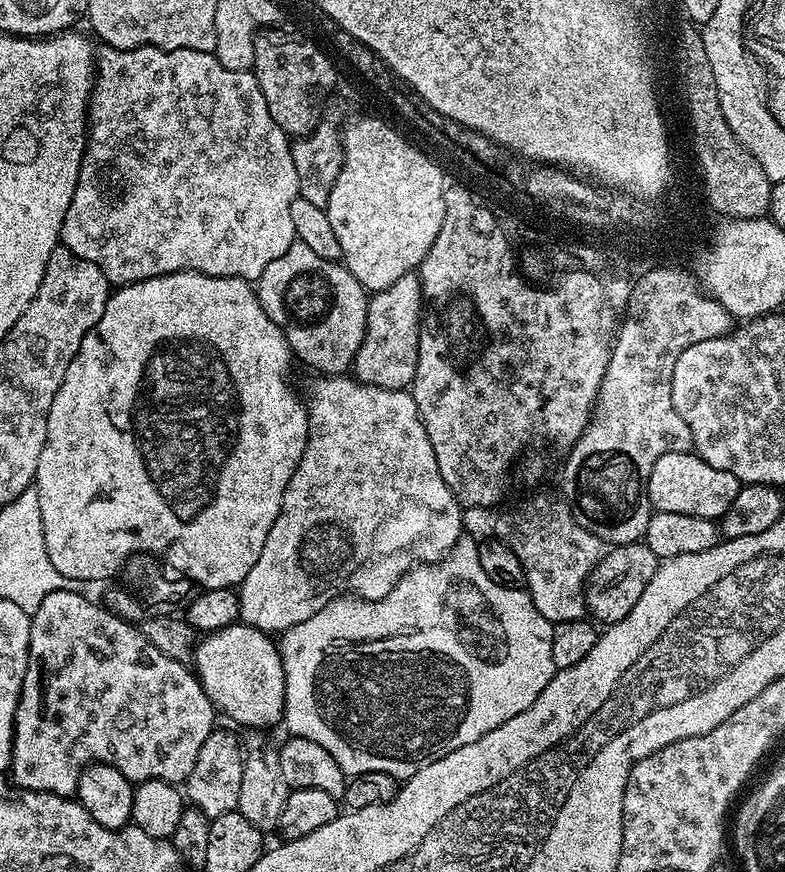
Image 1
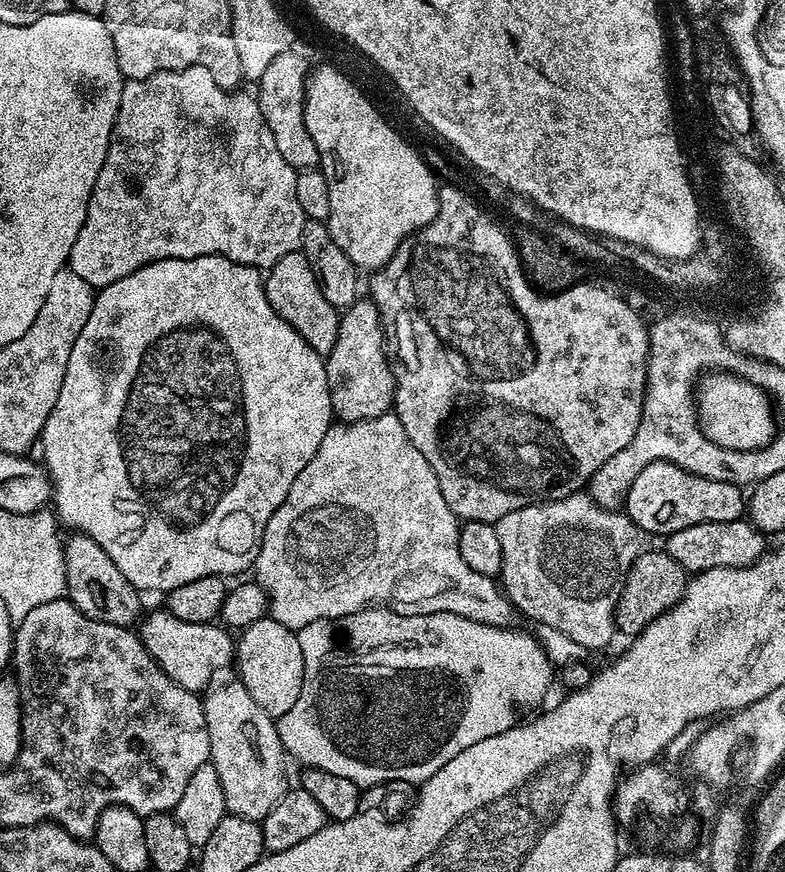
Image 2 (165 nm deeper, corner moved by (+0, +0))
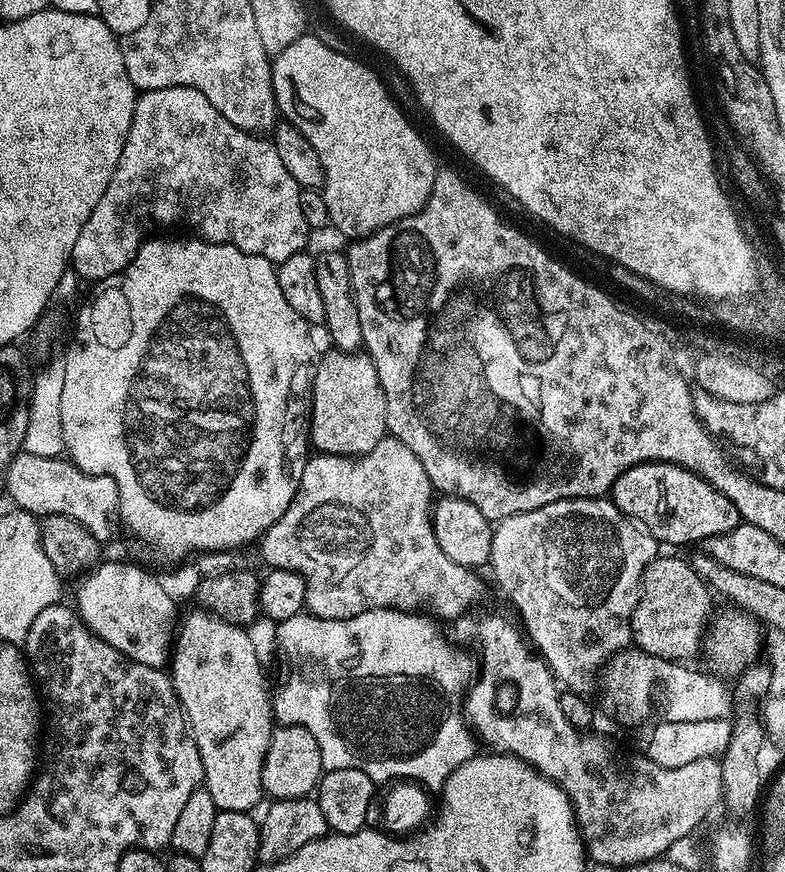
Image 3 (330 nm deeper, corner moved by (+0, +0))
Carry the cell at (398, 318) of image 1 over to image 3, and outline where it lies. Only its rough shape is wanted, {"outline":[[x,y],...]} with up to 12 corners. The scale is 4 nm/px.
{"outline":[[323,353],[312,379],[310,444],[365,456],[388,432],[376,363]]}

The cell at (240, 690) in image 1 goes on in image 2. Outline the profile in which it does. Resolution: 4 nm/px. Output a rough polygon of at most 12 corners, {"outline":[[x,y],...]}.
{"outline":[[167,610],[138,624],[160,669],[203,693],[233,663],[219,623],[184,622]]}

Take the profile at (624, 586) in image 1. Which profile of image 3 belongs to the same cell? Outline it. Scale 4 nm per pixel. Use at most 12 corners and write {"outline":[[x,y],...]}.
{"outline":[[657,555],[632,615],[641,652],[691,661],[714,592],[680,556]]}

